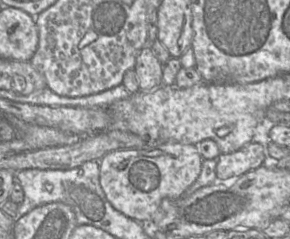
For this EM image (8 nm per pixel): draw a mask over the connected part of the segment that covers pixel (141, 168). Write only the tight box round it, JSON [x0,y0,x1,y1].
[99,142,203,223]

